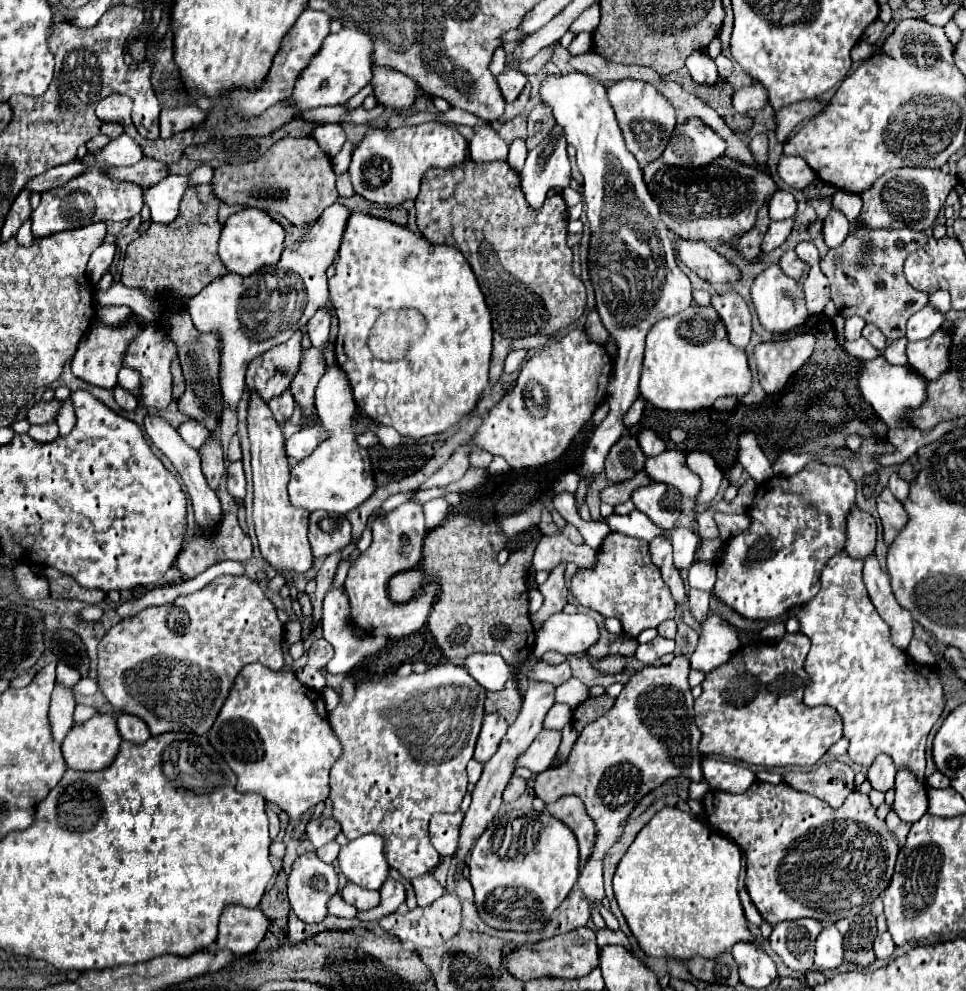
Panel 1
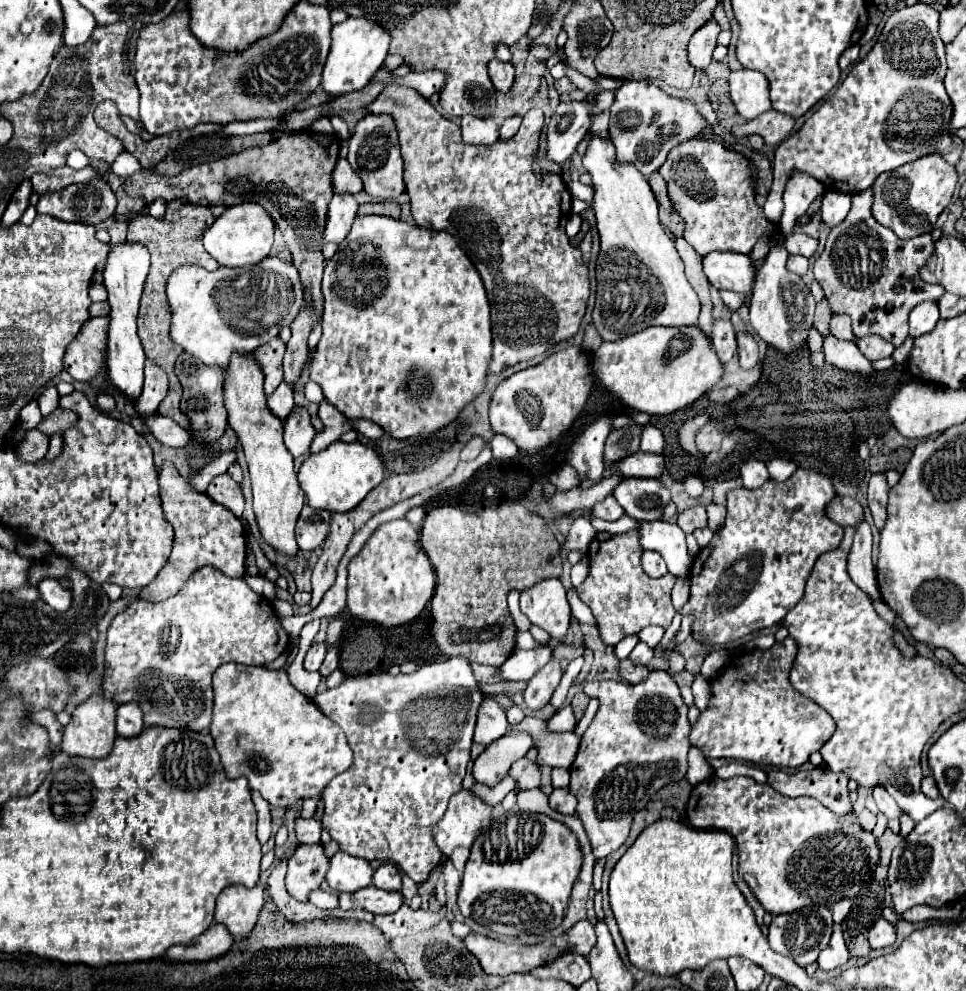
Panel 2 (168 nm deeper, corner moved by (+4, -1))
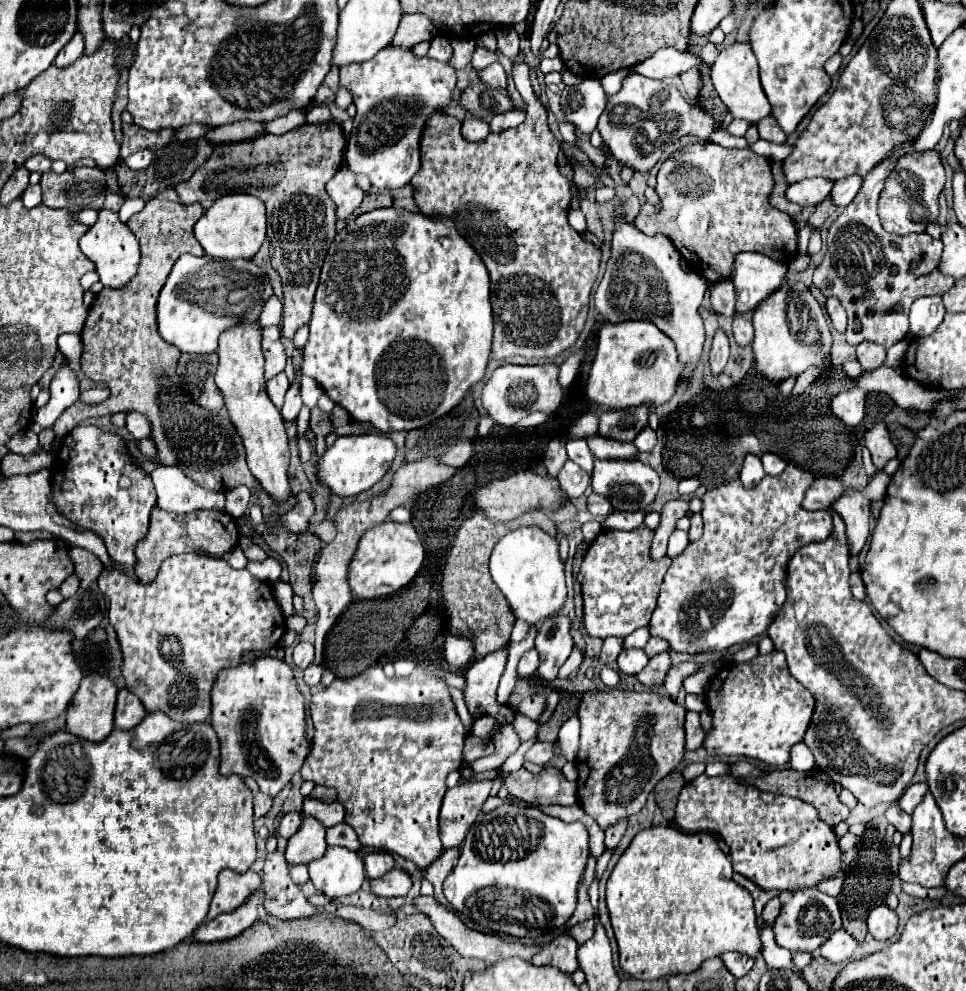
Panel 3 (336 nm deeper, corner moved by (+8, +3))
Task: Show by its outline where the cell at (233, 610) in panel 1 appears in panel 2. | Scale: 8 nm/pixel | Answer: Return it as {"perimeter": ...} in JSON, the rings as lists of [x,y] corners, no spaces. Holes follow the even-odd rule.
{"perimeter":[[[200,567],[184,583],[178,595],[160,601],[132,601],[108,627],[106,671],[102,689],[118,705],[136,701],[144,711],[144,725],[162,725],[204,731],[212,721],[212,675],[228,661],[242,665],[264,665],[288,647],[288,633],[282,629],[272,601],[254,593],[242,579],[226,577],[214,567]]]}

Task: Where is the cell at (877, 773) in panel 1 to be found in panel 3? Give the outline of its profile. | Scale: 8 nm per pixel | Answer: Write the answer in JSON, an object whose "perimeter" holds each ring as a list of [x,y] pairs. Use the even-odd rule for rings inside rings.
{"perimeter":[[[890,805],[890,807],[886,809],[884,815],[886,815],[888,823],[892,823],[900,833],[906,833],[906,831],[912,827],[912,819],[910,819],[910,815],[904,813],[898,805]]]}

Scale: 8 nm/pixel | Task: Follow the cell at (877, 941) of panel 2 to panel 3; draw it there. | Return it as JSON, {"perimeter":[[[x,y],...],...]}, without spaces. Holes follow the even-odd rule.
{"perimeter":[[[880,905],[876,907],[870,915],[868,915],[868,933],[878,939],[890,939],[896,935],[896,927],[898,927],[898,917],[894,911],[890,911],[888,907]]]}

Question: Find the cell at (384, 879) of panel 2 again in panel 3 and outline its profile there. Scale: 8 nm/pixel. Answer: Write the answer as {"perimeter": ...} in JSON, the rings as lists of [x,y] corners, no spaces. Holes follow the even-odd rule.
{"perimeter":[[[378,851],[378,853],[368,853],[364,855],[364,863],[366,863],[366,875],[370,879],[378,879],[386,873],[390,873],[394,869],[394,859],[392,855]]]}

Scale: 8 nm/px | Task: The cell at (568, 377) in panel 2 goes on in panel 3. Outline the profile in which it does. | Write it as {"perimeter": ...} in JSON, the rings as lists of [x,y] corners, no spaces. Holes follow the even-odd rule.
{"perimeter":[[[542,363],[542,365],[502,365],[498,367],[482,391],[482,407],[486,413],[504,427],[516,425],[528,413],[542,411],[552,415],[564,399],[564,389],[558,383],[558,365],[556,363]]]}

